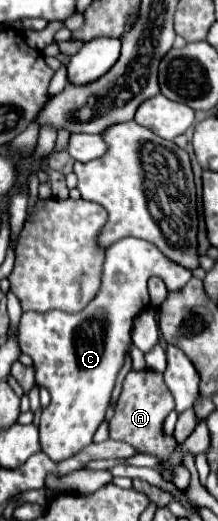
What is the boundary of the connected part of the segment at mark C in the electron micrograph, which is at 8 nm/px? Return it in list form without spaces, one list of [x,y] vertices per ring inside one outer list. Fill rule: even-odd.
[[[123,237],[105,251],[101,287],[95,299],[79,313],[23,313],[19,323],[19,345],[33,359],[35,381],[51,395],[51,403],[41,413],[41,447],[53,461],[63,461],[93,443],[97,427],[105,421],[111,393],[125,355],[131,345],[133,319],[149,305],[149,277],[161,277],[169,291],[185,287],[191,271],[169,261],[157,245]]]

